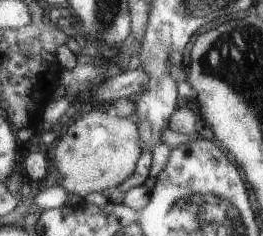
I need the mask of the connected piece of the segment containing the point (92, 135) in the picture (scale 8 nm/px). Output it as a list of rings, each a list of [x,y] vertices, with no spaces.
[[[102,107],[77,118],[60,133],[58,143],[53,149],[53,163],[61,185],[67,193],[85,198],[92,192],[102,193],[109,187],[123,184],[139,163],[144,149],[141,149],[140,126],[135,119],[122,118]]]

